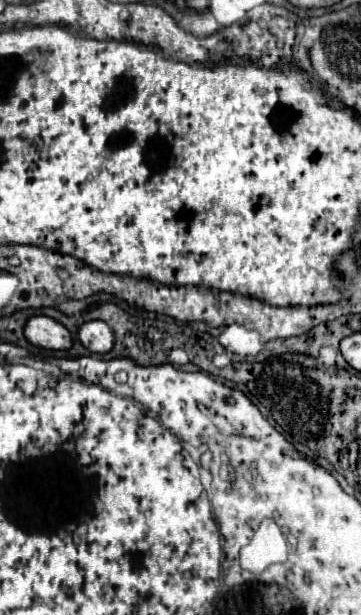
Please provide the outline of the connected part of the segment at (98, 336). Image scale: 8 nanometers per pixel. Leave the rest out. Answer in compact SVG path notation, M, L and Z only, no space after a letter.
M90 320L84 322L78 328L78 340L90 350L90 352L110 352L112 350L112 330L102 320Z

